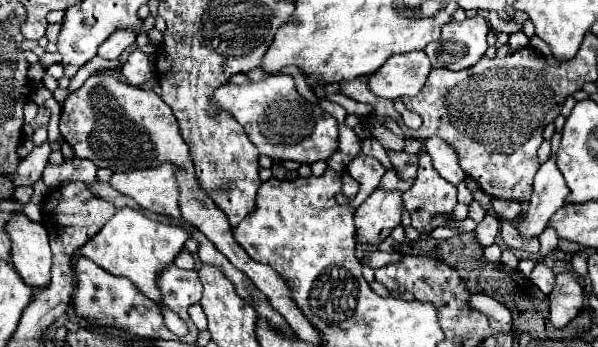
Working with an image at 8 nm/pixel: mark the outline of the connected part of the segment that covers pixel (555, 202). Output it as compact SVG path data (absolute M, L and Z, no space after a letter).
M555 132L551 139L552 155L547 163L543 163L533 179L533 193L529 201L529 209L519 223L519 235L523 239L539 237L547 227L551 215L565 205L565 197L569 195L569 187L561 171L555 165L555 155L561 142L561 133Z

